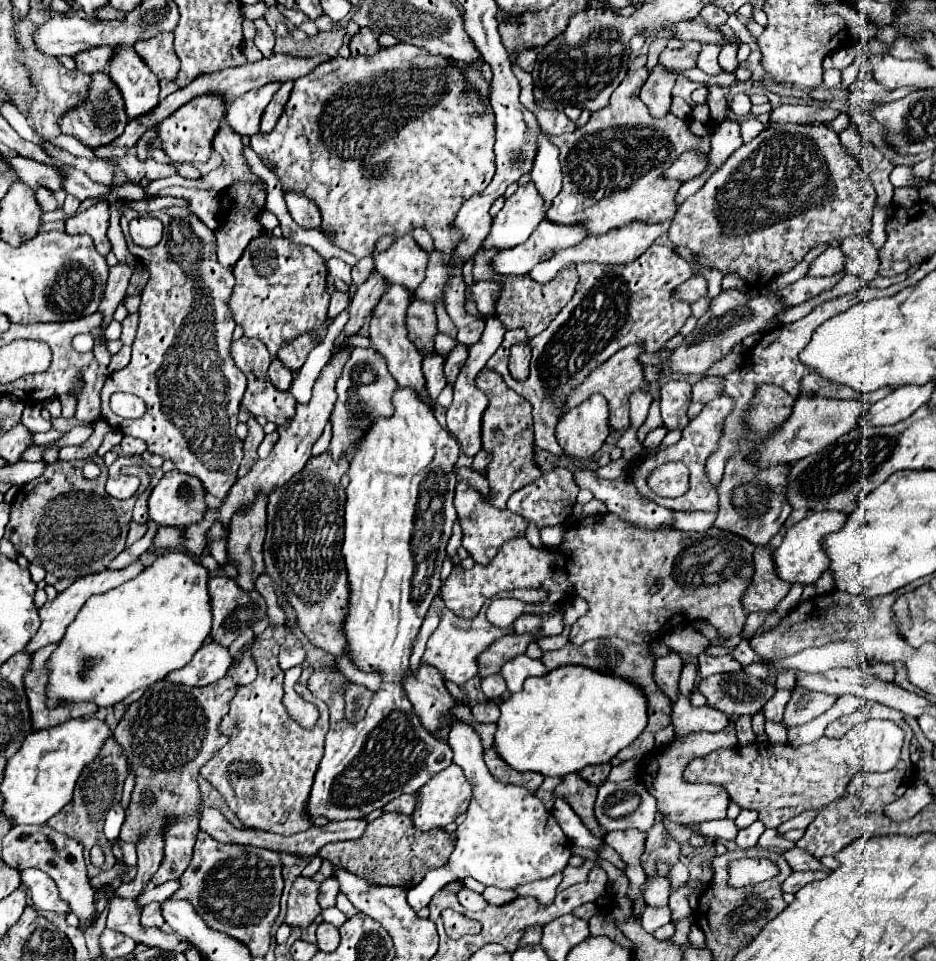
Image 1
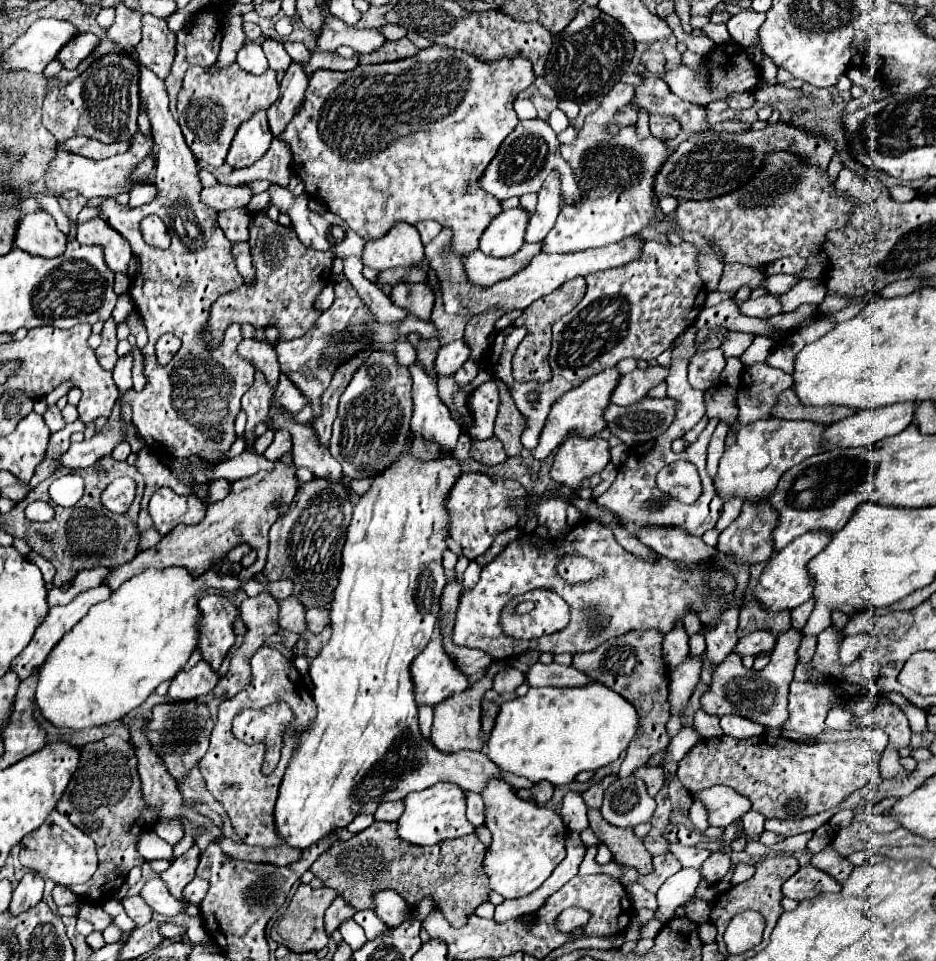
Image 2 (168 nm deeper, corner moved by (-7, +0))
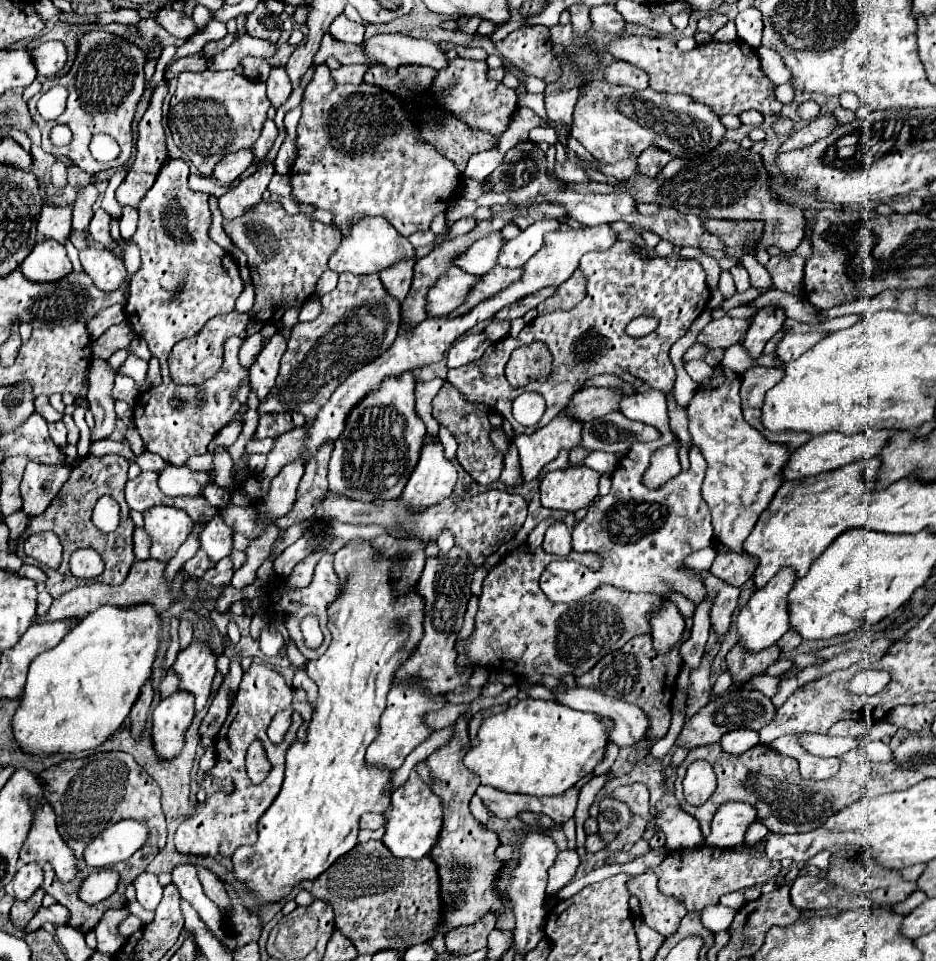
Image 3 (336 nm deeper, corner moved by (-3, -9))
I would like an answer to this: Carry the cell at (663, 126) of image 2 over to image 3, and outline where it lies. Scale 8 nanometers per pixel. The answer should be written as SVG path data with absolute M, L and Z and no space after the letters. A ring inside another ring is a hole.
M649 145L641 155L639 155L639 171L643 175L655 177L661 167L665 167L665 163L669 163L669 159L673 159L673 155L669 151L663 151L661 147Z

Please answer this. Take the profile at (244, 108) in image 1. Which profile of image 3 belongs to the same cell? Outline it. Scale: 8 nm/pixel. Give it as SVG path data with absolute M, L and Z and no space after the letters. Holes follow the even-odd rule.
M239 149L233 155L227 155L225 159L221 159L221 163L217 163L213 177L221 183L221 185L229 185L233 179L237 179L249 165L253 165L253 151L251 149Z

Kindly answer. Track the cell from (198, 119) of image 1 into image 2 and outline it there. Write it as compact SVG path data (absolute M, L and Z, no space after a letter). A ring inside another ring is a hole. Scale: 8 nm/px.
M237 64L225 68L217 66L189 68L185 72L181 92L177 94L177 108L181 108L181 130L191 152L203 162L209 160L209 166L221 166L241 122L249 120L257 110L271 108L277 98L279 84L275 80L273 70L267 70L261 76L253 76L249 72L243 72ZM189 122L195 122L195 130L189 126Z

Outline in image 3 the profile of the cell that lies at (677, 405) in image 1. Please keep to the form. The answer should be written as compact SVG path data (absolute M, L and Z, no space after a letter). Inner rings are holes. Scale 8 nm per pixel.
M693 359L693 361L687 361L685 363L685 371L689 373L689 377L699 385L703 383L705 379L709 379L713 375L713 367L707 365L703 359Z

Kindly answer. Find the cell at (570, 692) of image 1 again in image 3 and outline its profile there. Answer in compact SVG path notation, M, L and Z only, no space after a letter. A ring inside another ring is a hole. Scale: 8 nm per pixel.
M523 699L503 713L491 715L479 727L479 743L465 755L465 765L481 777L483 785L509 793L559 795L589 775L605 757L611 719L575 711L555 701Z

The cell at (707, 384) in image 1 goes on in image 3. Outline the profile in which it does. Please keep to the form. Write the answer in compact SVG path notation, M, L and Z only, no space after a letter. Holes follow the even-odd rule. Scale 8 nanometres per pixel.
M621 411L603 415L601 419L593 419L585 423L583 447L591 451L609 451L615 455L625 455L633 443L639 441L655 441L659 439L659 431L653 425L631 421Z

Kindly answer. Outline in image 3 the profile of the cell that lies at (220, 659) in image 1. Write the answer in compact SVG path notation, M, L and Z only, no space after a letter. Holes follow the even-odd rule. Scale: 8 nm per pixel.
M175 691L153 711L153 741L159 757L175 757L183 747L183 733L195 715L195 699L189 691Z

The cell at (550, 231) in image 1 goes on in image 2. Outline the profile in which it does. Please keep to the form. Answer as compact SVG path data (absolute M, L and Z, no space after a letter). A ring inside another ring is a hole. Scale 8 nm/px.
M525 244L517 254L505 258L485 256L481 250L473 250L473 254L467 254L465 258L461 258L461 262L467 274L467 282L475 286L491 286L497 280L511 278L517 270L525 268L531 262L531 258L539 252L541 244Z

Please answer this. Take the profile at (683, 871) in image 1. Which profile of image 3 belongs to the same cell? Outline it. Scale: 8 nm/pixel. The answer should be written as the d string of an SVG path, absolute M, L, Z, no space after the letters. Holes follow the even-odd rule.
M711 905L711 907L701 909L699 915L701 915L701 923L707 925L709 931L719 933L719 931L727 931L729 929L735 911L725 907L725 905Z

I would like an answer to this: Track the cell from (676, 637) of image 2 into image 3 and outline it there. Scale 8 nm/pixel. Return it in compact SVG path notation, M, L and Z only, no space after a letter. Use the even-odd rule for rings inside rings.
M665 599L661 611L651 619L651 627L653 627L653 633L651 633L653 647L659 653L669 653L673 645L677 645L683 639L685 621L677 611L677 607Z

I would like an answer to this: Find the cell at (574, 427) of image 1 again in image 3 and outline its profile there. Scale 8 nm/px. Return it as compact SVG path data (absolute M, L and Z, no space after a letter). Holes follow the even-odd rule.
M585 465L549 471L541 481L541 505L575 513L597 495L599 477L597 471Z

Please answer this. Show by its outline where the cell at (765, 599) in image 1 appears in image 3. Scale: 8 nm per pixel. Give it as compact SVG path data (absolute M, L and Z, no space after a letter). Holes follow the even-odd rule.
M737 643L727 653L727 667L733 673L733 681L739 685L745 685L747 679L751 679L751 675L765 673L765 669L779 659L779 653L781 649L777 647L777 643L757 653L751 653L741 643Z

